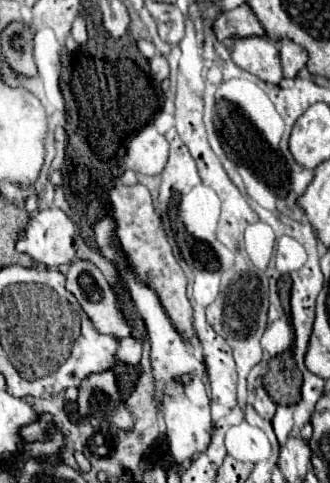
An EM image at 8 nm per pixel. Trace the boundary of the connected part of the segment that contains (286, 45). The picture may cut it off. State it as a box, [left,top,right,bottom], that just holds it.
[279,42,307,78]

